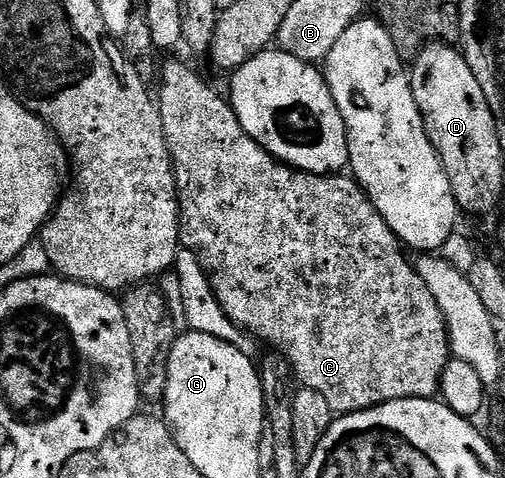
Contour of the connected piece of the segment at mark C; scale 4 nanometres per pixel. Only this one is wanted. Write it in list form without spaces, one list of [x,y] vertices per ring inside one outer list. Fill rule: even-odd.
[[[163,61],[158,70],[158,80],[157,104],[171,166],[175,169],[175,190],[179,192],[179,244],[182,248],[193,251],[197,263],[201,263],[211,282],[217,303],[221,303],[225,315],[233,319],[238,329],[250,333],[264,346],[271,345],[267,347],[280,353],[295,372],[296,382],[302,388],[318,391],[329,402],[332,414],[359,413],[363,409],[372,409],[410,397],[438,398],[443,372],[447,362],[452,360],[447,324],[441,315],[441,307],[437,307],[437,301],[433,299],[433,295],[429,295],[429,287],[425,287],[425,279],[421,279],[416,271],[412,258],[406,257],[408,254],[398,235],[392,231],[389,223],[385,223],[385,219],[381,219],[367,194],[360,189],[359,182],[347,175],[301,173],[290,165],[276,161],[244,131],[230,100],[224,94],[222,97],[217,90],[210,89],[185,62]]]

